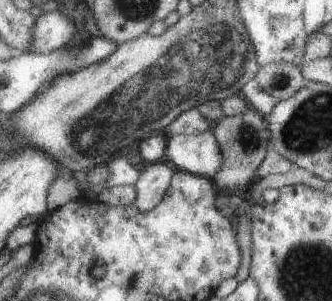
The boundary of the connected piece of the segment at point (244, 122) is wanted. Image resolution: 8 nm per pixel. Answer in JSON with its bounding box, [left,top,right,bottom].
[211,104,271,191]

